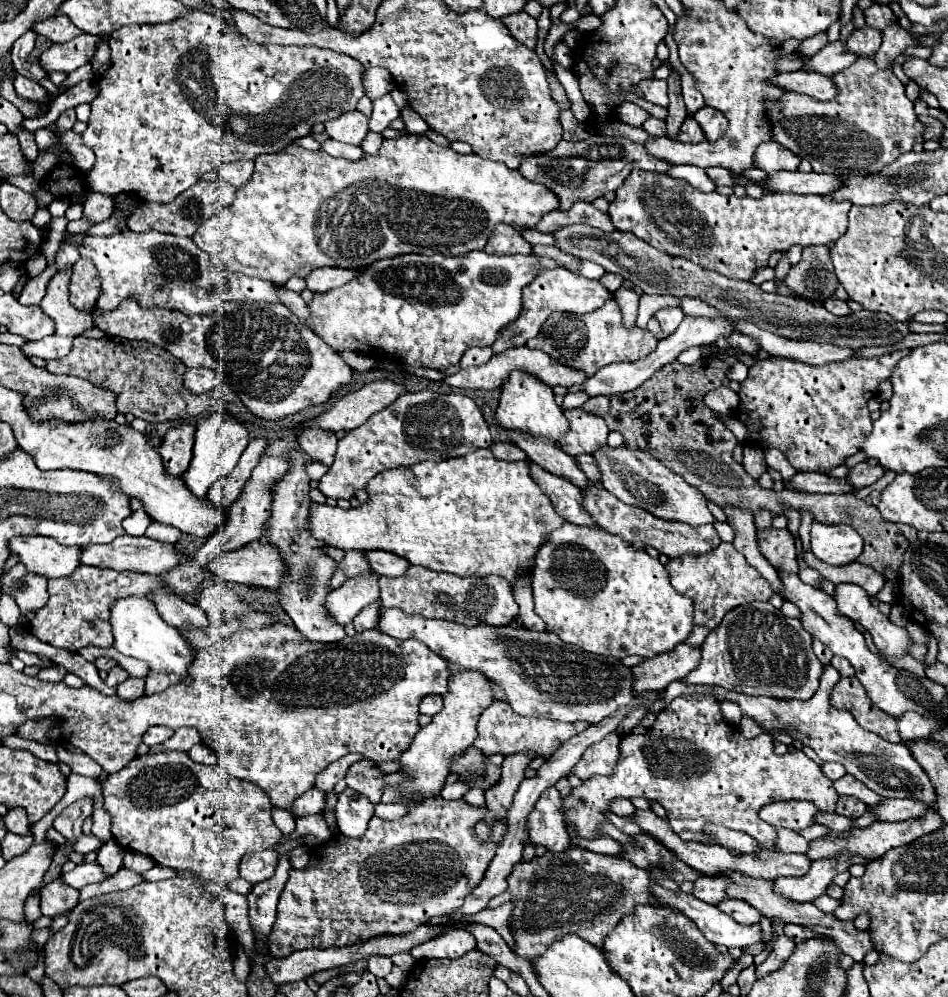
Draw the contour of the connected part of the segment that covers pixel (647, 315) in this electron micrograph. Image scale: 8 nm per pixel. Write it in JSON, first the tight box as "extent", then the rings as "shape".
{"extent":[636,294,678,328],"shape":[[[642,294],[636,324],[640,328],[647,328],[648,320],[652,318],[654,312],[658,312],[660,308],[670,308],[670,306],[678,306],[678,300],[672,298],[672,296],[648,296],[648,294]]]}

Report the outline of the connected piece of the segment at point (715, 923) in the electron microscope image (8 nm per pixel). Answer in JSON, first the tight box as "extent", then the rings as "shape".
{"extent":[650,882,760,948],"shape":[[[656,882],[650,884],[650,892],[656,894],[658,902],[664,904],[664,906],[670,906],[682,914],[686,914],[690,920],[696,922],[696,926],[702,930],[702,934],[714,942],[714,944],[722,944],[726,948],[746,948],[746,946],[752,946],[756,942],[760,942],[760,926],[742,926],[738,922],[734,922],[734,918],[730,918],[726,912],[720,912],[716,910],[716,906],[710,906],[690,894],[684,894],[684,892],[670,892],[670,890],[664,890],[662,886],[658,886]]]}

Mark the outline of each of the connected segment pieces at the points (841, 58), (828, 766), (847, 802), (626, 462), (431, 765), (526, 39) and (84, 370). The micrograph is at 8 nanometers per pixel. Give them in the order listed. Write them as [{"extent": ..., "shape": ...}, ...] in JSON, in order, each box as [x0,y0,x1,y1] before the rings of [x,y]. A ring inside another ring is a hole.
[{"extent":[804,42,856,76],"shape":[[[832,42],[818,50],[812,58],[804,60],[804,70],[806,72],[818,72],[824,76],[834,76],[836,72],[848,68],[856,60],[856,54],[848,52],[848,48],[840,42]]]},{"extent":[821,762,846,780],"shape":[[[825,762],[821,766],[822,772],[830,778],[830,780],[838,780],[838,778],[842,778],[844,774],[846,774],[846,770],[844,770],[844,766],[838,762]]]},{"extent":[836,796,867,818],"shape":[[[840,796],[838,798],[838,806],[836,806],[836,812],[842,814],[842,816],[848,818],[860,818],[867,810],[867,805],[858,800],[858,798],[852,798],[852,796]]]},{"extent":[594,446,716,526],"shape":[[[604,446],[594,454],[594,458],[602,468],[602,486],[624,504],[638,506],[654,514],[656,518],[670,522],[684,522],[690,526],[704,526],[716,522],[716,518],[708,510],[706,496],[698,488],[684,482],[678,474],[662,466],[650,454],[644,454],[642,450],[628,450],[626,446],[620,448]]]},{"extent":[382,672,494,808],"shape":[[[460,672],[454,674],[448,682],[448,692],[444,694],[444,710],[438,712],[432,722],[424,728],[420,728],[420,732],[416,734],[414,742],[410,744],[410,748],[406,752],[402,752],[400,762],[400,772],[404,776],[404,780],[400,784],[390,784],[386,786],[384,794],[382,794],[382,802],[394,802],[394,804],[402,804],[404,808],[412,808],[424,800],[430,798],[438,798],[440,790],[446,786],[446,778],[450,774],[450,760],[454,760],[456,756],[462,756],[470,746],[472,740],[476,738],[476,722],[482,714],[482,710],[486,706],[490,706],[494,700],[492,690],[490,690],[490,682],[480,674],[480,672]],[[402,792],[408,794],[418,794],[420,798],[410,800],[406,796],[402,796]]]},{"extent":[502,12,536,48],"shape":[[[518,12],[518,14],[510,14],[506,18],[502,18],[502,22],[508,26],[510,34],[522,42],[528,48],[536,46],[536,20],[526,14],[526,12]]]},{"extent":[46,336,238,424],"shape":[[[86,336],[74,338],[74,346],[66,358],[50,360],[46,366],[52,374],[68,374],[88,380],[90,384],[116,394],[116,408],[122,414],[132,412],[150,424],[162,424],[186,418],[208,418],[218,410],[232,410],[238,404],[238,396],[226,384],[216,386],[206,394],[192,394],[182,386],[182,374],[186,366],[178,362],[170,352],[150,346],[148,342],[126,342],[124,338],[94,340]]]}]

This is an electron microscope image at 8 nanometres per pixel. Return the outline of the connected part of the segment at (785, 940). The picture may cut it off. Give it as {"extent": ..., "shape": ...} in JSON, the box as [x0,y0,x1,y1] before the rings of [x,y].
{"extent":[756,920,794,978],"shape":[[[774,920],[772,926],[774,926],[774,932],[776,932],[776,938],[774,938],[774,942],[772,942],[772,952],[768,954],[766,962],[760,964],[760,966],[756,966],[756,976],[758,976],[758,978],[764,976],[764,974],[768,974],[768,972],[772,972],[772,970],[776,970],[776,968],[792,954],[792,950],[794,950],[792,938],[788,938],[788,936],[784,934],[784,922]]]}

